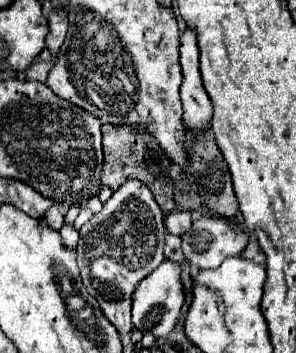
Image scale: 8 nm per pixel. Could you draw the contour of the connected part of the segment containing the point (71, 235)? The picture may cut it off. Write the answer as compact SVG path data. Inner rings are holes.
M64 223L62 229L60 229L60 235L64 239L64 245L66 247L76 247L76 241L78 241L78 231L74 229L72 223Z

